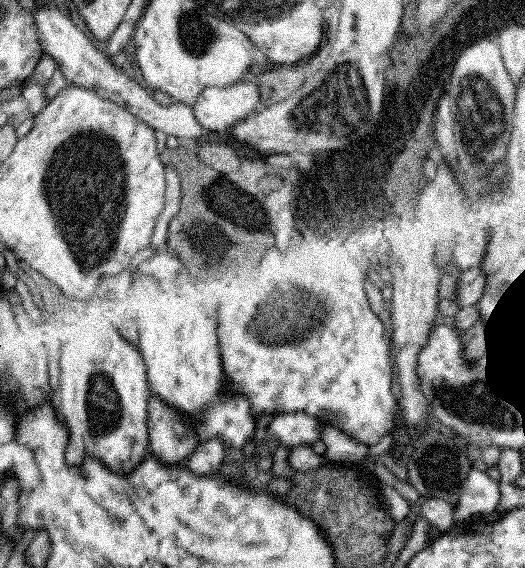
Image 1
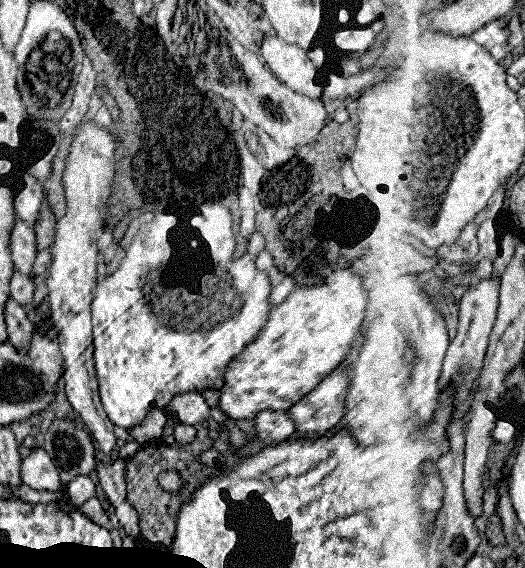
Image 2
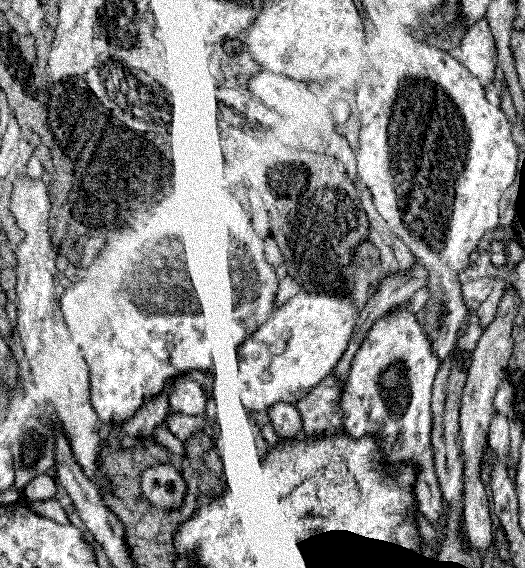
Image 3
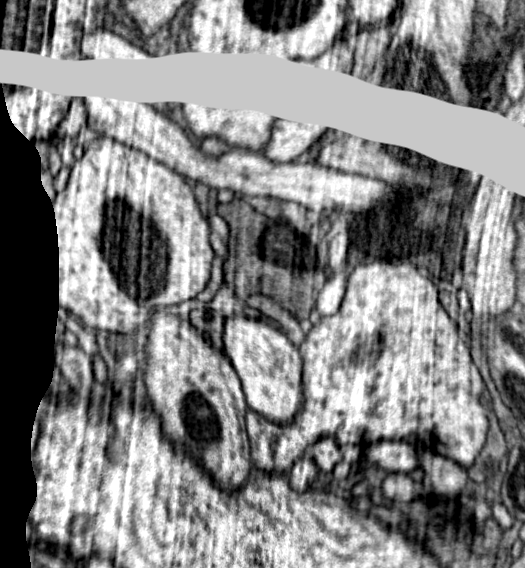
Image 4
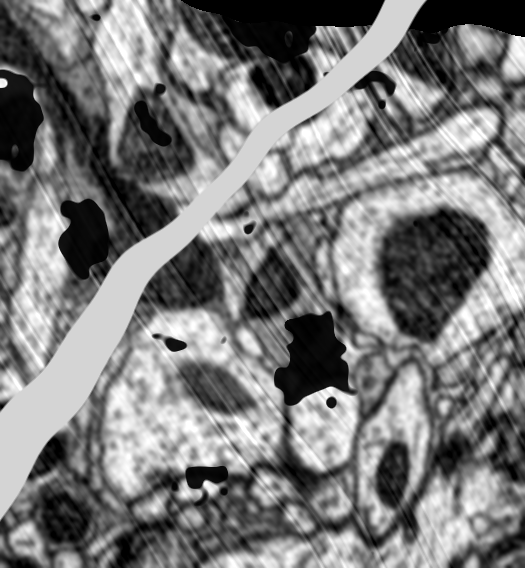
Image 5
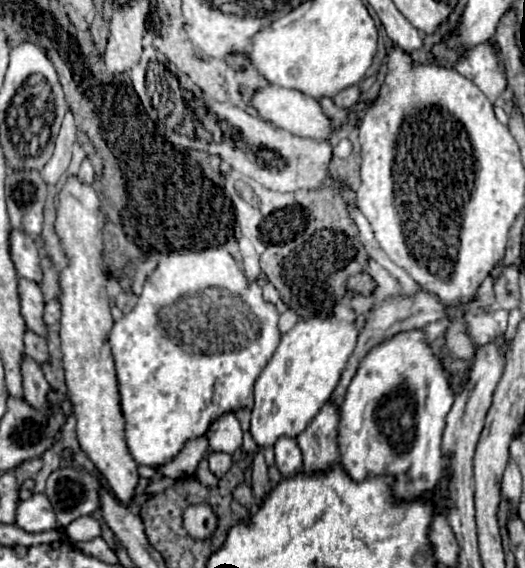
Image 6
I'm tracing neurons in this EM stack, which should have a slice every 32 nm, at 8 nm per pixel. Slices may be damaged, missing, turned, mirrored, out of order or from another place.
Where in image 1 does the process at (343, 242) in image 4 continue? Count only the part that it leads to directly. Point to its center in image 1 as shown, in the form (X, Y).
(284, 224)

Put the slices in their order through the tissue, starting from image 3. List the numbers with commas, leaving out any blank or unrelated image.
3, 6, 2, 1, 5, 4

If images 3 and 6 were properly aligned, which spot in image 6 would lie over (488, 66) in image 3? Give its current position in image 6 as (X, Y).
(499, 83)

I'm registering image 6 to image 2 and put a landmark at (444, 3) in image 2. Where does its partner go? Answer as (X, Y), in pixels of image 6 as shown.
(432, 37)

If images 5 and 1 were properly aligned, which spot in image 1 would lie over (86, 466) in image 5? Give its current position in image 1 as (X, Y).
(408, 405)

